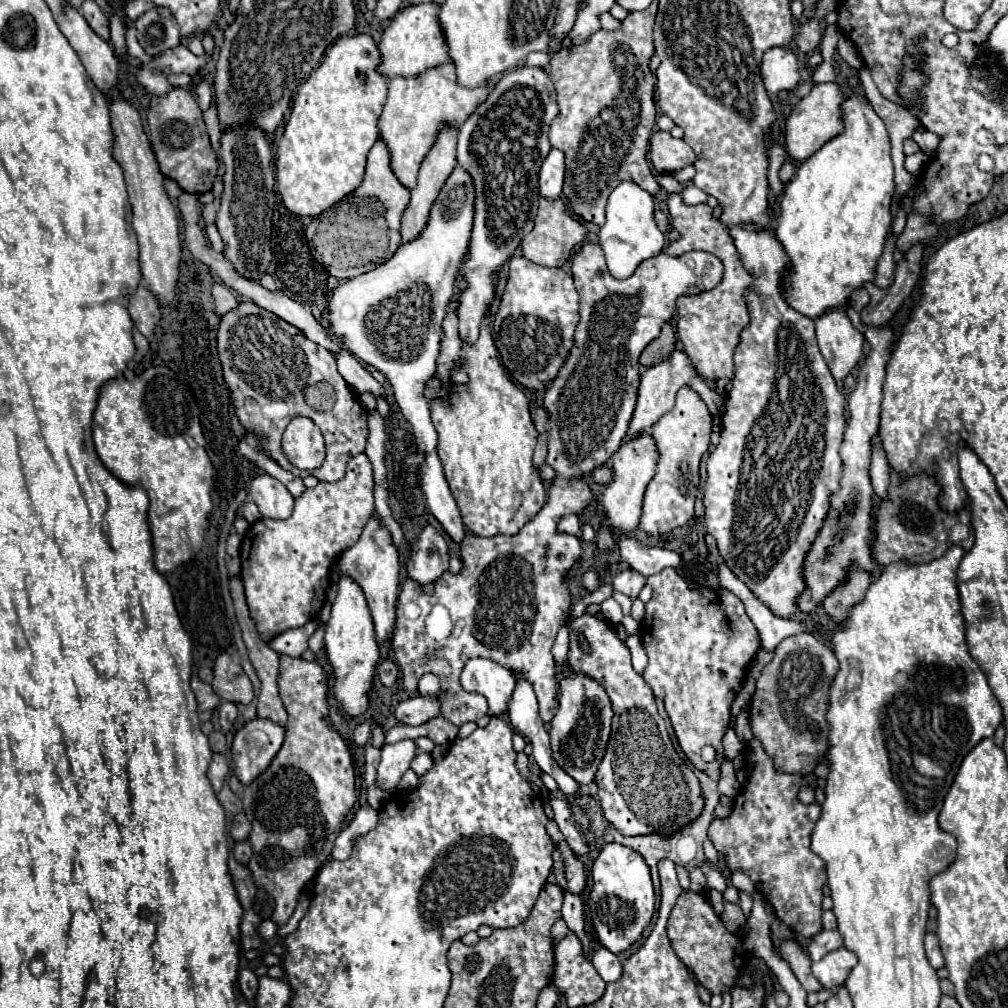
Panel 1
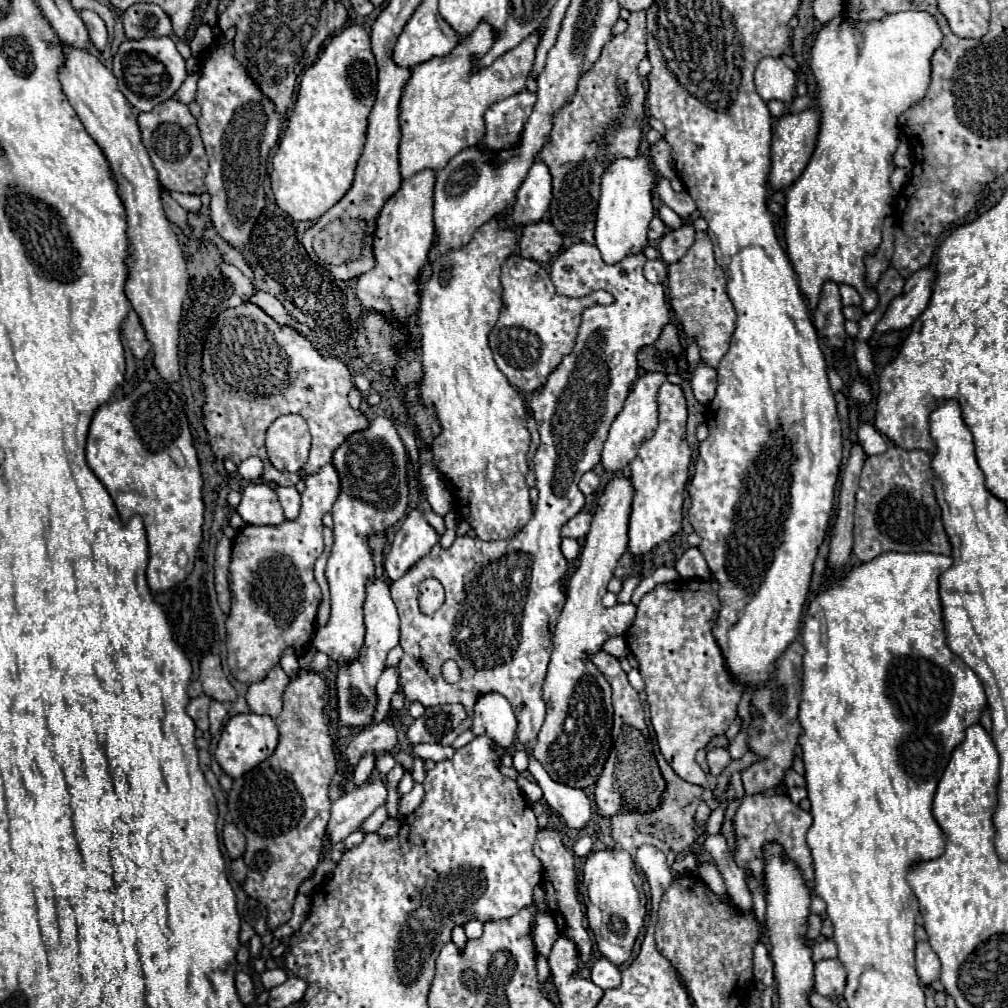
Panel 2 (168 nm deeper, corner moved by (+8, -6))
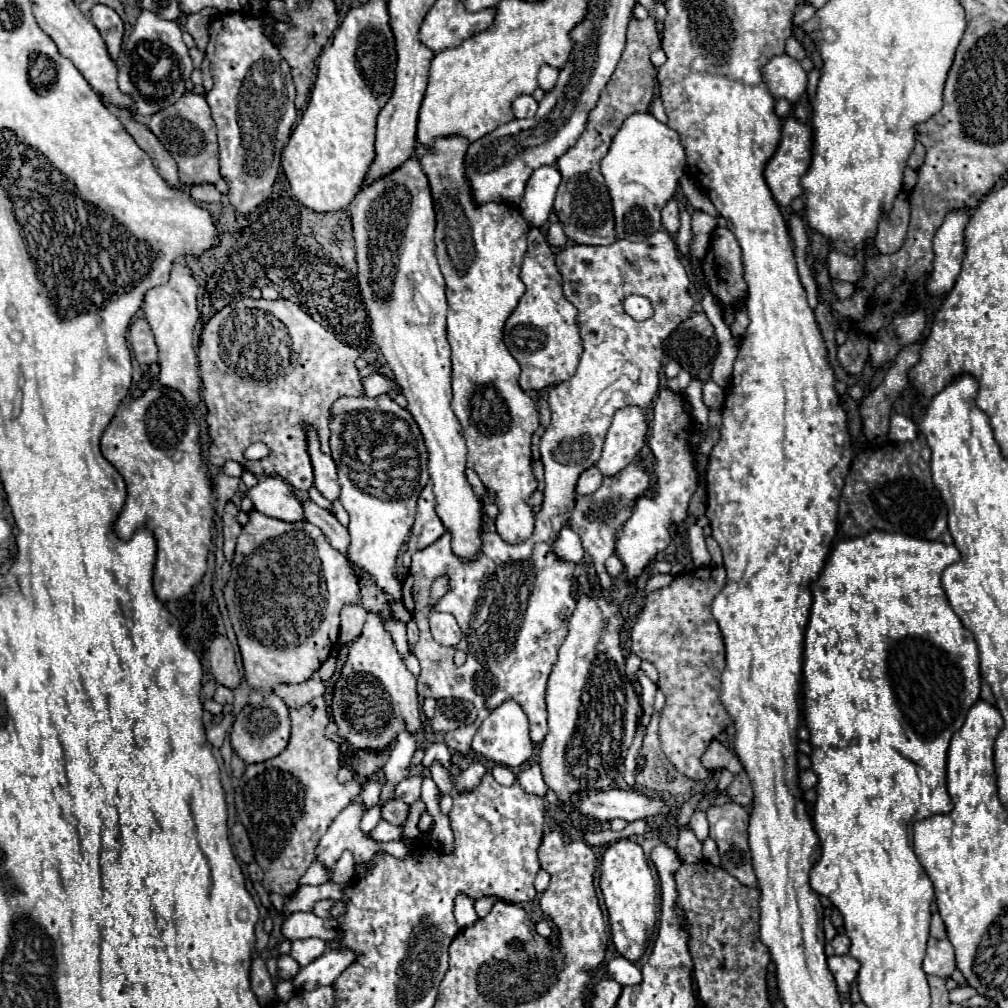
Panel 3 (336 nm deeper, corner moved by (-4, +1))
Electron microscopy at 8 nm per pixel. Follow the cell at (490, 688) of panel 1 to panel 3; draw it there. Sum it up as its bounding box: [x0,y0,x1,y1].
[472,701,534,769]

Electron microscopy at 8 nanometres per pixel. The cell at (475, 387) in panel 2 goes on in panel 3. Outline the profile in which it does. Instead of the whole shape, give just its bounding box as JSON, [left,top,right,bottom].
[414,135,538,543]

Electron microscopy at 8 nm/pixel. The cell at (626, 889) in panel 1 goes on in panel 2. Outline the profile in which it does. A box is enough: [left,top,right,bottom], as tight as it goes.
[584,850,646,966]

